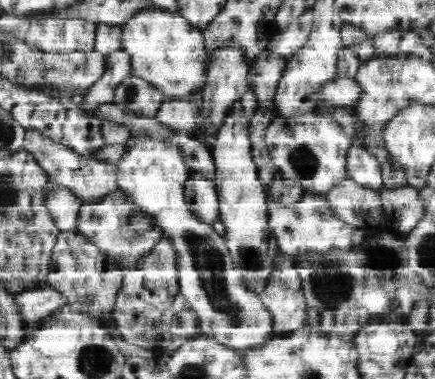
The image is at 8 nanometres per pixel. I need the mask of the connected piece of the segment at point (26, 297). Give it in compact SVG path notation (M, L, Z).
M46 286L46 288L22 292L18 296L17 303L25 321L28 322L28 326L30 324L34 326L34 322L38 324L46 315L50 315L59 308L68 305L69 300L59 290Z

